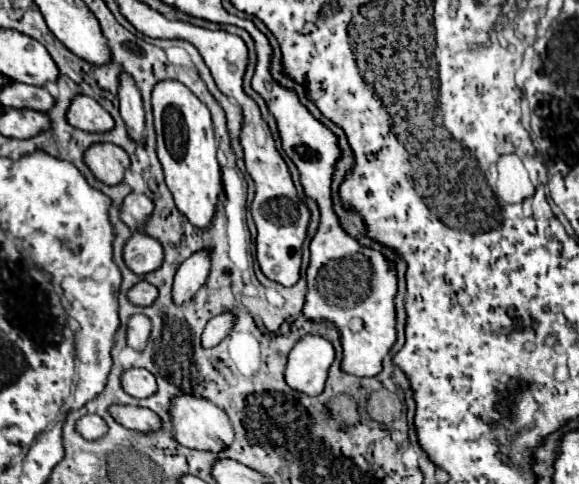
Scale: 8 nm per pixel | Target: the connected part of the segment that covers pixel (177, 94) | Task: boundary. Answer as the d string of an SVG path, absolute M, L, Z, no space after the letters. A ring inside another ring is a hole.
M158 81L152 89L154 129L158 137L158 159L164 167L166 185L178 211L198 229L208 229L222 191L222 175L216 159L216 137L208 107L180 81Z

